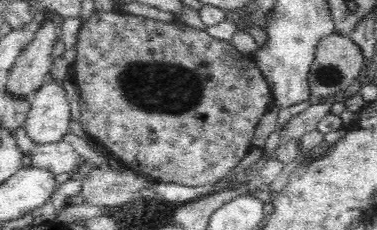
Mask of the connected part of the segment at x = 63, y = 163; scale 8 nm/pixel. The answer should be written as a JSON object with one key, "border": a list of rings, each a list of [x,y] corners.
{"border":[[[63,140],[36,145],[31,154],[31,166],[46,169],[64,178],[77,170],[79,154]]]}

